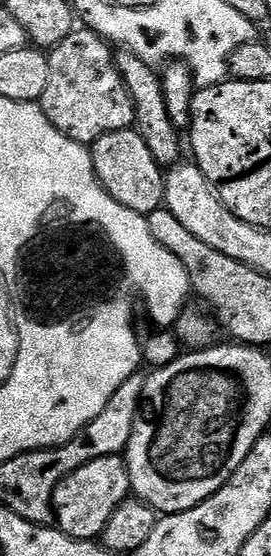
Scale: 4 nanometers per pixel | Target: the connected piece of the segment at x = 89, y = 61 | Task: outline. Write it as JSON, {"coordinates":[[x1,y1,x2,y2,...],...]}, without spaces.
{"coordinates":[[74,28,48,55,51,73,39,105,65,138,92,144,99,136,107,136,107,132,127,130,136,123,137,109,117,67,114,47,100,34,88,28]]}

